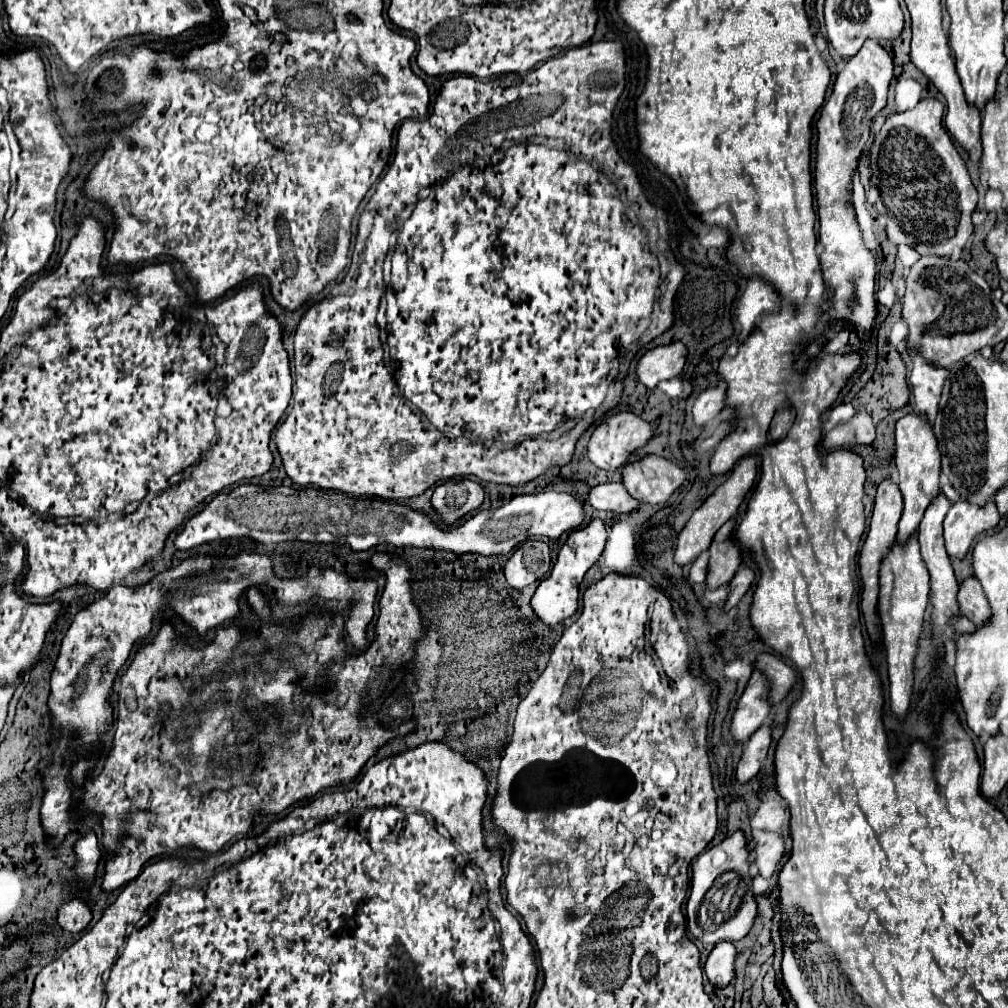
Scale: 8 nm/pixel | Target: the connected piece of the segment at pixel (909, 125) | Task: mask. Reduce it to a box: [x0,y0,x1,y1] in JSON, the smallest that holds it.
[871,98,977,256]

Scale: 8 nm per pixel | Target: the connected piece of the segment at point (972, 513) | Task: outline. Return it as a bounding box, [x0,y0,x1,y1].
[943,500,1001,560]

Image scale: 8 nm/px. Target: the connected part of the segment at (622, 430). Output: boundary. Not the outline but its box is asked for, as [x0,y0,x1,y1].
[589,412,653,470]

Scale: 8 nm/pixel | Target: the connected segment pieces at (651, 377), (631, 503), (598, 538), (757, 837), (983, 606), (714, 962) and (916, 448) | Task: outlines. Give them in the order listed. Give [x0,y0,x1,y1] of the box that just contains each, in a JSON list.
[[637,342,687,388],[589,482,641,514],[531,520,607,626],[753,830,785,878],[959,578,991,626],[705,942,737,988],[895,414,941,544]]

